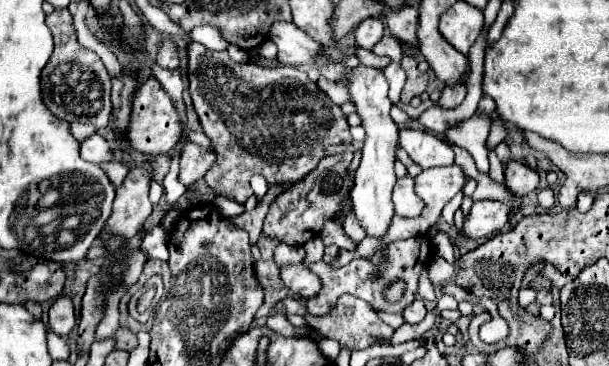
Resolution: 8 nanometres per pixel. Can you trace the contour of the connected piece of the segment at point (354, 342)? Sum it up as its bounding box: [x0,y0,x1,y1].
[306,295,394,349]

